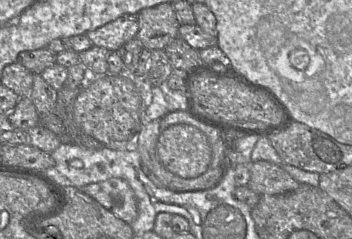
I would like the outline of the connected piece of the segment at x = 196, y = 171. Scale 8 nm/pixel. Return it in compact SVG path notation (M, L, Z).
M188 123L174 124L160 133L157 154L163 166L182 178L204 174L212 161L206 135Z

